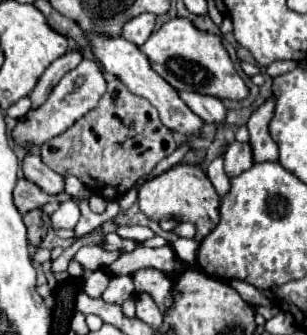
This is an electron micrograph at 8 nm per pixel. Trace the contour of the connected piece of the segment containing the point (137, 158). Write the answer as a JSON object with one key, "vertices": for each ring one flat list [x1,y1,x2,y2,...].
{"vertices":[[119,79,107,83,99,105,81,117,71,129,41,145,43,163,59,175,73,175,83,185,107,201,117,201,139,179,175,151,171,131,161,123,157,109,143,97,133,95]]}

